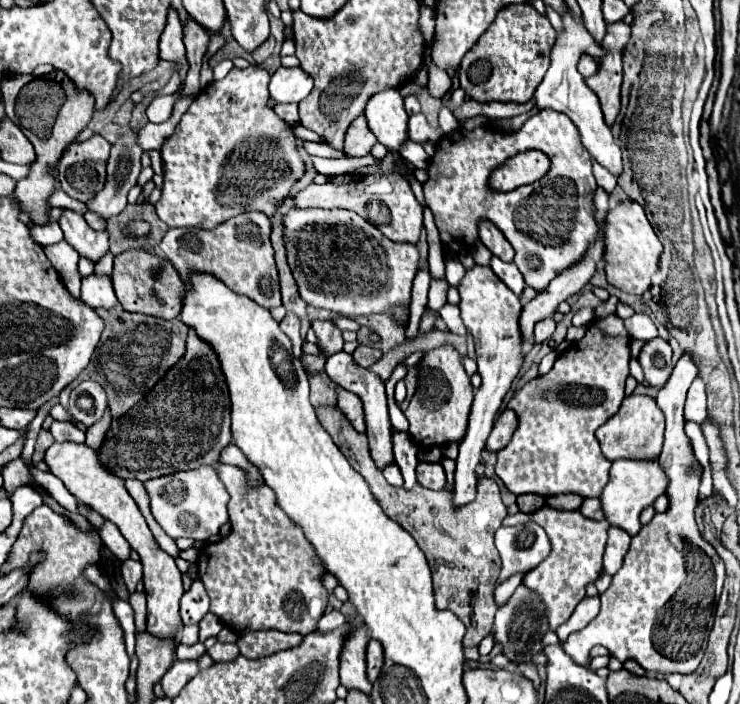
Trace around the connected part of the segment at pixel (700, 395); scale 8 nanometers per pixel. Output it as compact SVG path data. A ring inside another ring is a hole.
M696 378L692 382L692 400L686 400L684 406L684 418L692 422L702 422L706 420L706 392L704 392L704 382Z

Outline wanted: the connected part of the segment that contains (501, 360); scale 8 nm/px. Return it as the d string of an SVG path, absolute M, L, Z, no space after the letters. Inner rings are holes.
M474 266L466 272L464 280L458 286L460 290L460 312L464 326L472 334L476 342L476 362L478 362L478 374L482 378L482 386L476 390L472 412L470 412L470 424L466 430L466 440L460 444L460 452L456 458L456 470L454 470L454 508L460 508L464 504L470 504L476 498L476 482L478 472L482 468L482 456L486 450L486 440L490 436L490 430L494 426L494 418L498 414L498 408L502 404L504 394L510 390L512 380L522 368L524 362L524 342L520 332L520 312L522 304L514 292L506 288L498 280L498 276L492 272L490 266Z

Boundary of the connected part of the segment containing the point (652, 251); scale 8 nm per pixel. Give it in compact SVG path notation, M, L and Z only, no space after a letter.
M636 202L614 206L606 216L606 278L612 286L622 292L642 296L650 288L650 278L658 270L658 258L662 254L662 244L654 234L644 208Z

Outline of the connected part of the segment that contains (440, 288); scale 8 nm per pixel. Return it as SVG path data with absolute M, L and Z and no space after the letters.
M432 280L430 294L428 294L428 308L430 310L438 312L446 304L446 288L448 288L446 280Z

